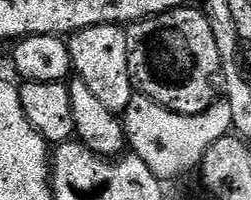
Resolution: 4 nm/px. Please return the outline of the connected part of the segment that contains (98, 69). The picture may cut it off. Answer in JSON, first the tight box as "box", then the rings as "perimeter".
{"box":[67,25,135,115],"perimeter":[[[96,25],[79,30],[67,41],[73,73],[100,99],[107,111],[121,115],[135,96],[127,71],[127,35],[122,26]]]}

